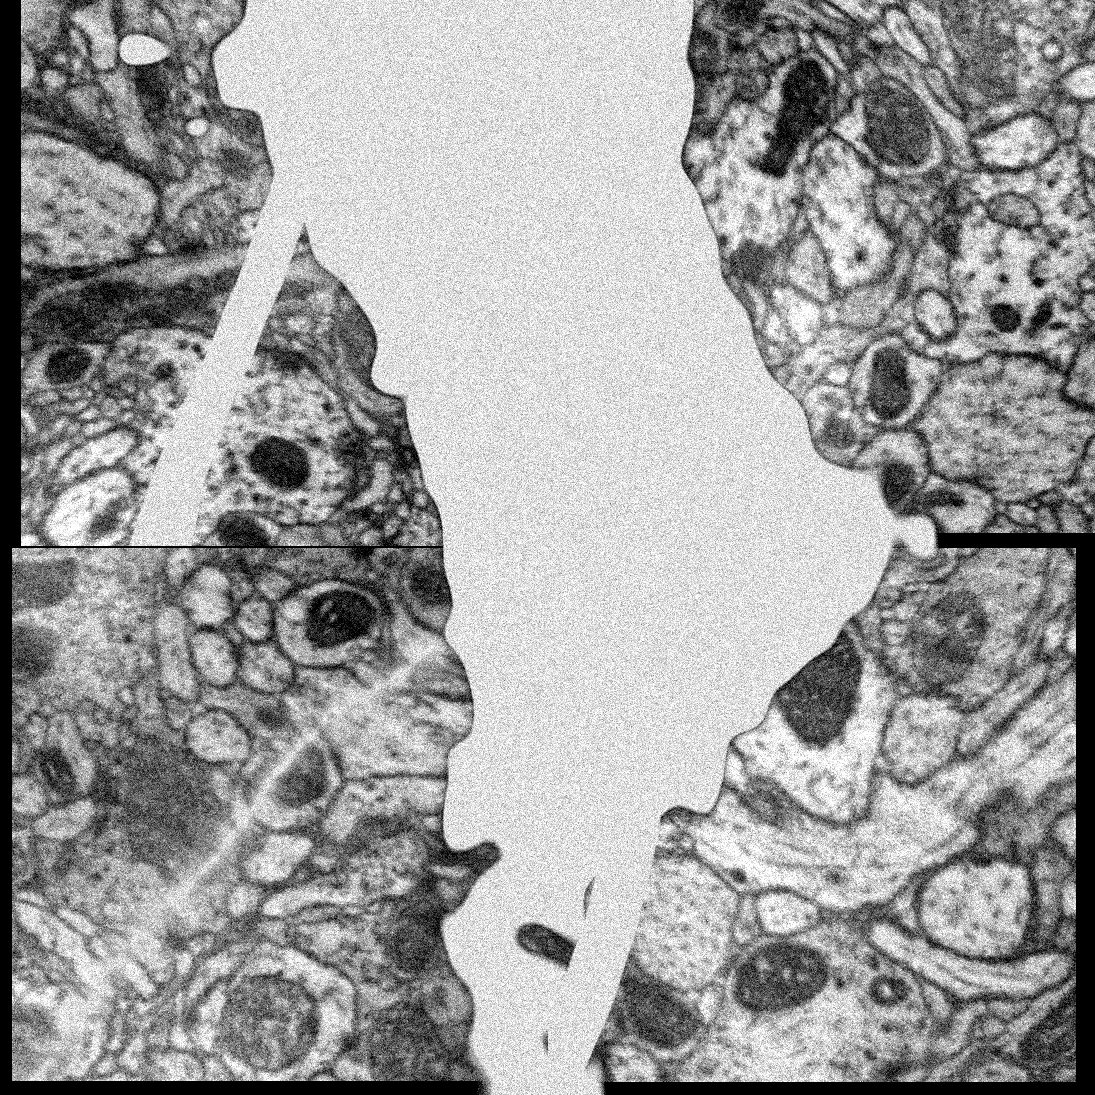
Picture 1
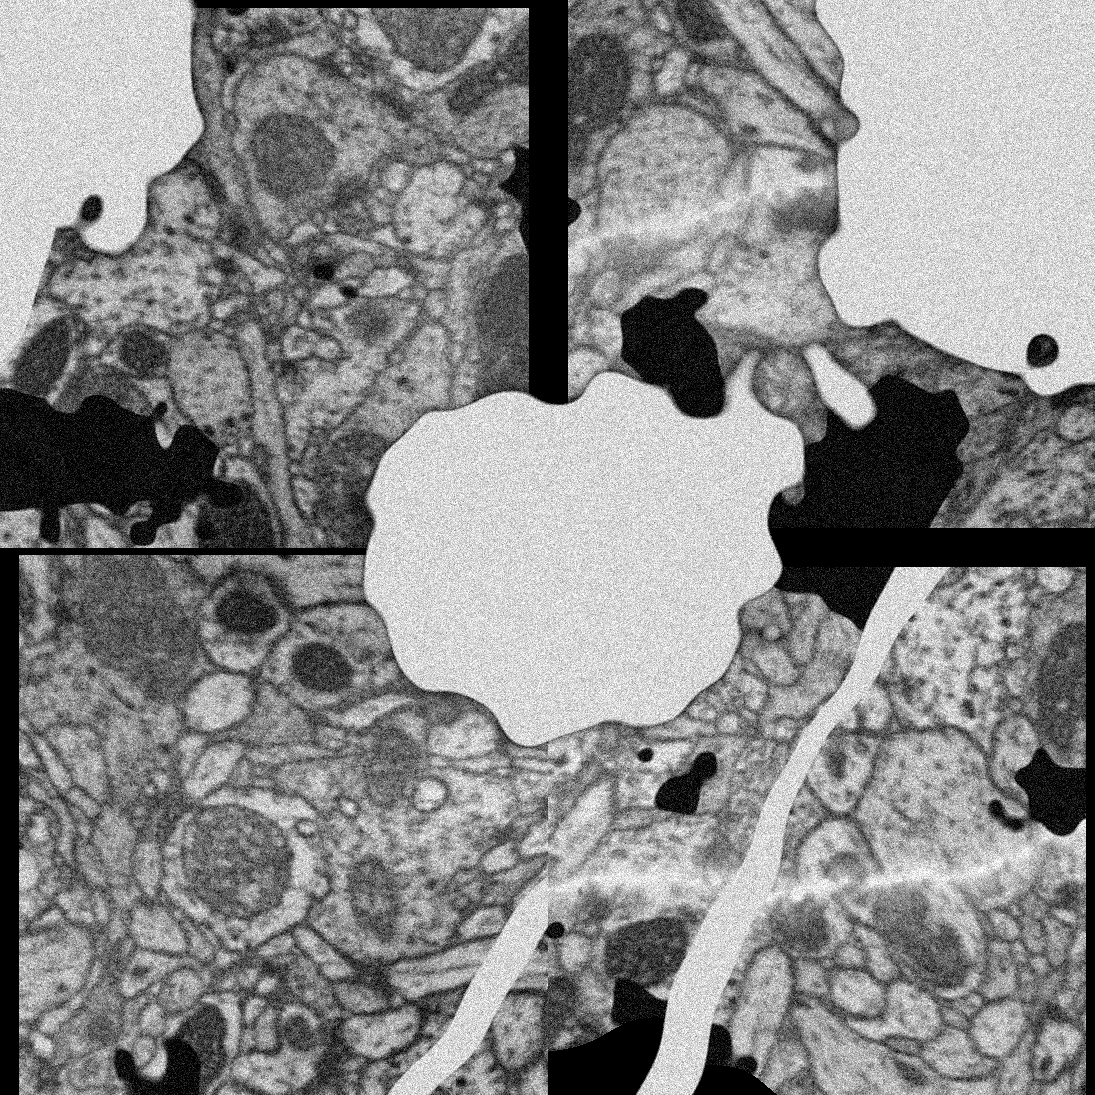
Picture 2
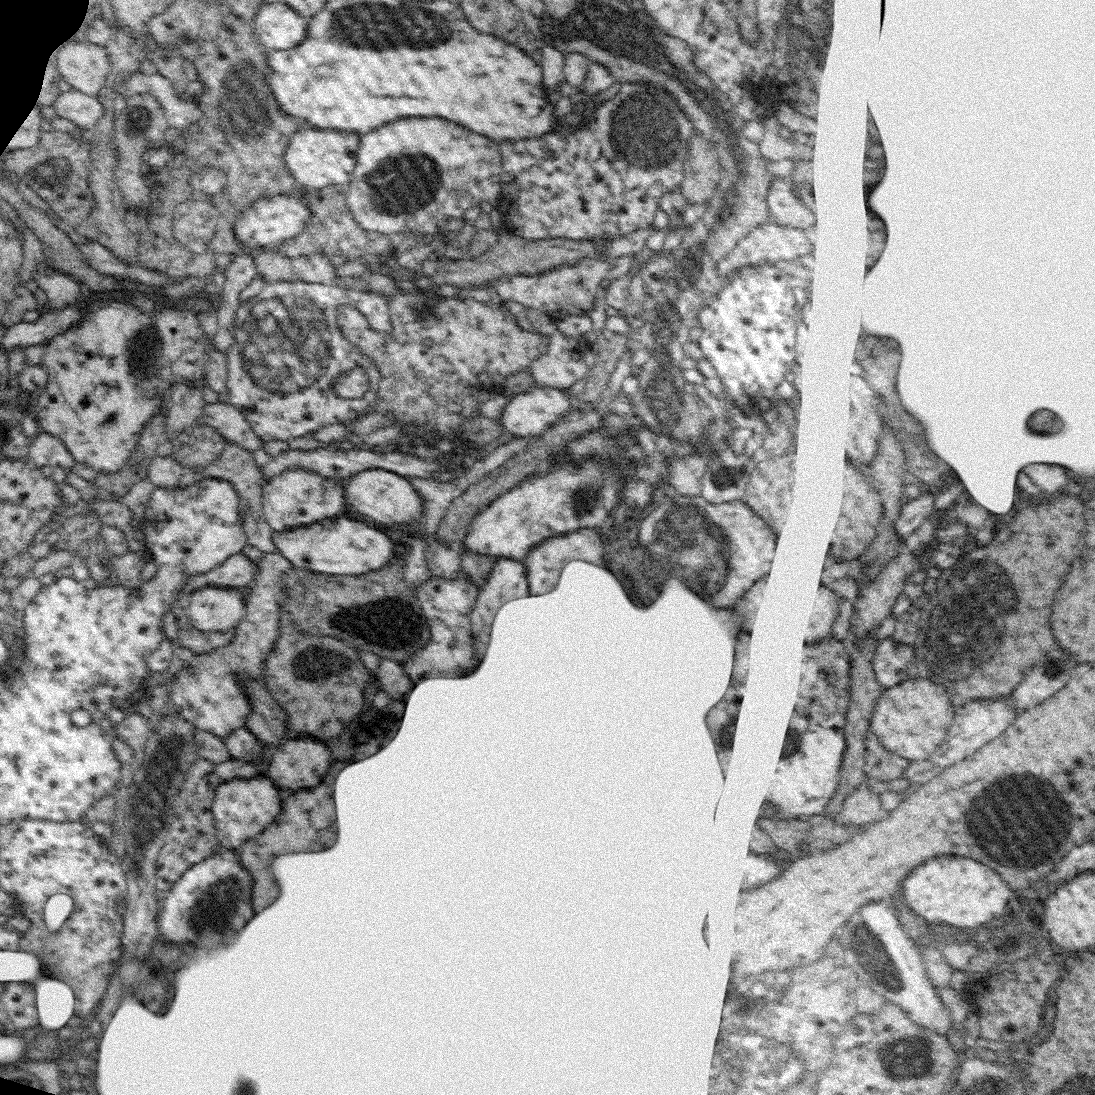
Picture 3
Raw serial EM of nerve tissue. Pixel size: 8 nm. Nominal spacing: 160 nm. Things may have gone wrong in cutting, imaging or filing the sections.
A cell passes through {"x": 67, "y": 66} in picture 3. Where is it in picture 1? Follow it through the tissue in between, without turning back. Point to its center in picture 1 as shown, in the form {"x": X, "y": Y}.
{"x": 23, "y": 795}

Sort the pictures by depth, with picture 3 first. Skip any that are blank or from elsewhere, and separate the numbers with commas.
3, 2, 1

